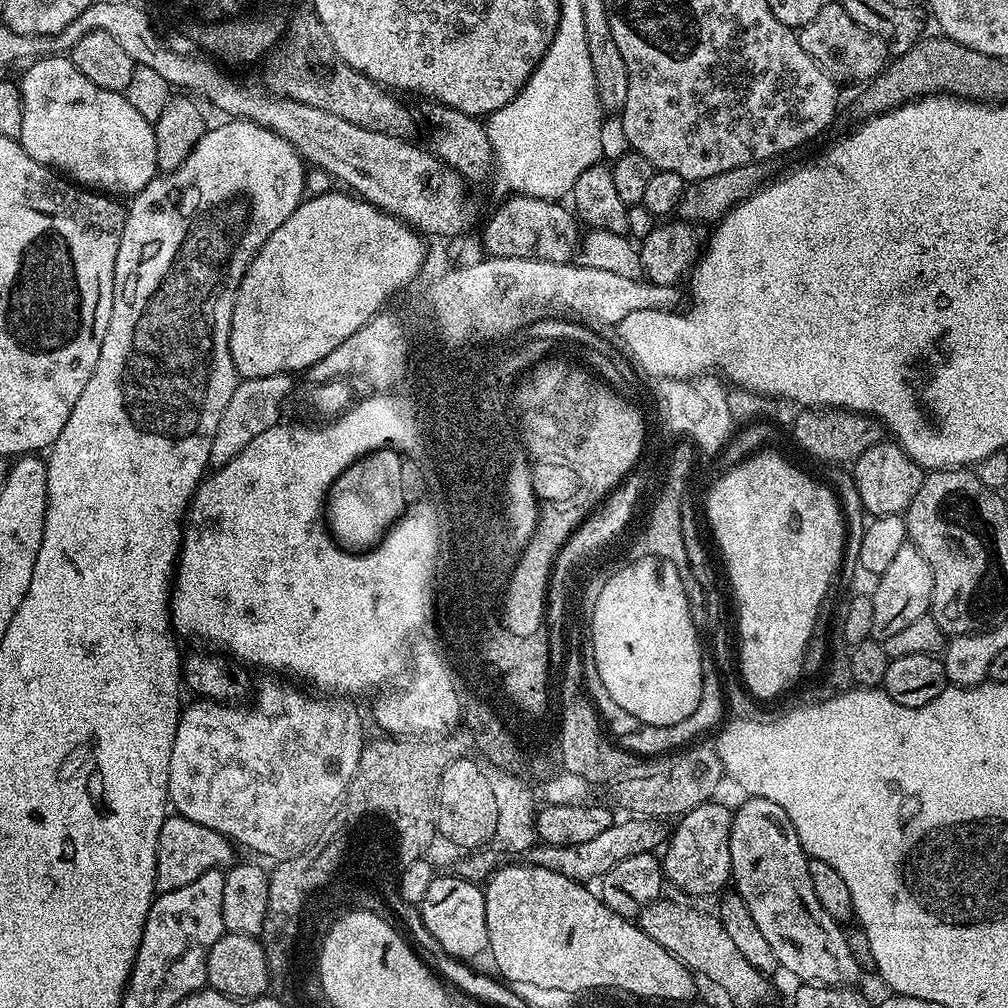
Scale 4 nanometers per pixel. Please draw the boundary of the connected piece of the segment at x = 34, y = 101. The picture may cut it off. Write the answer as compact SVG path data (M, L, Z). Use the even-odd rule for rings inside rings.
M64 54L33 60L25 68L28 69L24 77L18 80L22 106L18 139L30 158L39 164L47 164L77 185L113 198L131 198L157 176L156 129L153 121L142 118L142 114L130 106L123 92L111 92L102 90L102 86L94 86L94 82L79 72Z

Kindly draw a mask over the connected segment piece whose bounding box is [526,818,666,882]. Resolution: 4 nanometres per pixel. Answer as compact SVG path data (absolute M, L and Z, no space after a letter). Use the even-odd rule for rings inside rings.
M626 818L621 822L614 822L606 830L602 830L602 834L597 834L594 838L590 838L590 842L578 842L578 846L562 846L559 848L557 844L546 844L543 842L537 843L535 846L528 849L526 852L527 863L537 864L542 866L546 870L551 872L557 872L562 874L566 878L571 880L579 880L581 882L592 882L595 878L601 878L607 874L608 871L614 866L618 865L618 862L622 862L623 859L630 858L631 855L642 854L643 852L655 853L657 849L665 843L666 832L664 834L664 824L659 819L649 818Z

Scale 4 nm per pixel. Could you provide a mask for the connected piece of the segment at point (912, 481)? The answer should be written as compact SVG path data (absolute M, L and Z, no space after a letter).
M881 442L870 446L851 465L852 480L856 483L856 496L860 504L869 513L869 517L898 516L907 513L914 494L922 486L926 472L904 453L903 448L895 442Z

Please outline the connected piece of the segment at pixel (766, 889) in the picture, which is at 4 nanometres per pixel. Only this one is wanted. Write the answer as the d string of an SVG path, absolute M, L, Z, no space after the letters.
M748 796L745 804L732 813L732 829L730 830L730 862L732 863L731 883L734 891L744 899L754 918L755 925L762 930L763 937L777 956L781 969L790 975L797 976L797 981L810 984L827 984L829 986L852 986L860 976L860 964L844 937L841 921L835 920L826 910L822 910L822 902L814 894L814 882L810 882L808 861L802 842L790 822L788 812L778 806L778 802L770 802L770 798Z

